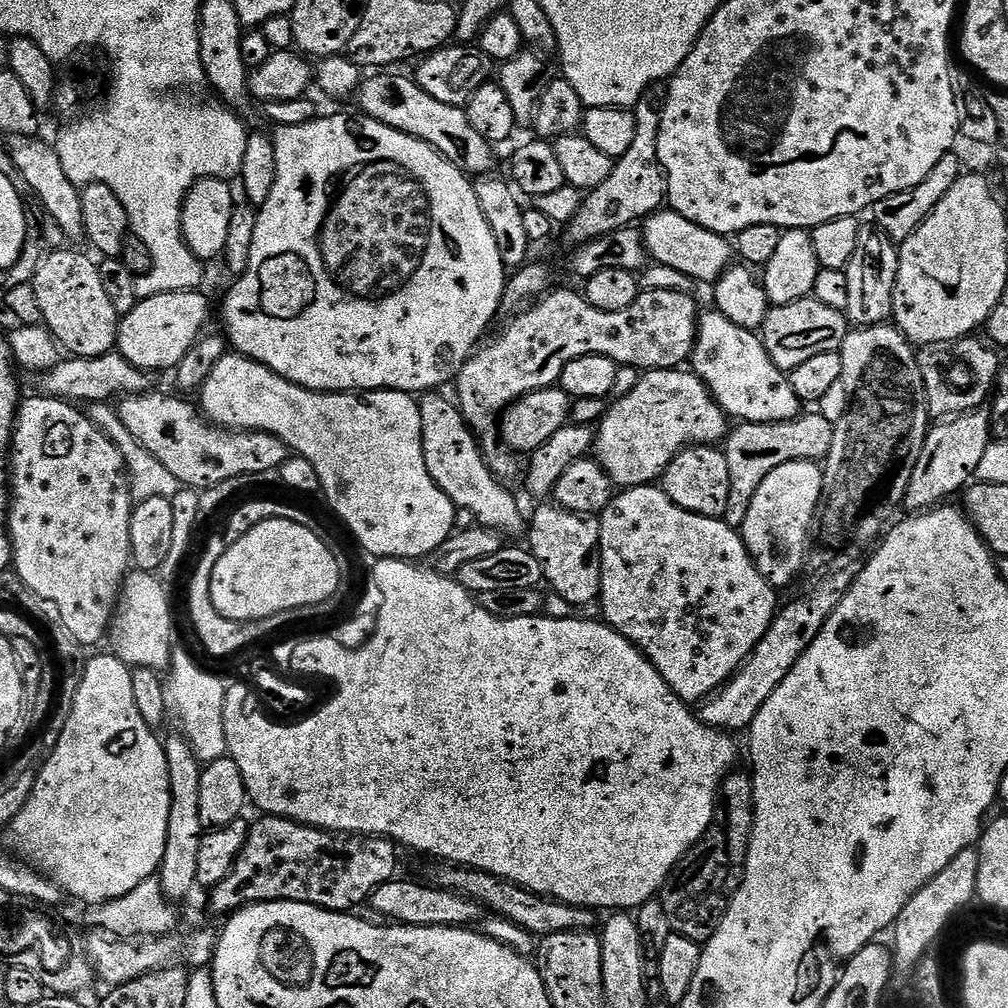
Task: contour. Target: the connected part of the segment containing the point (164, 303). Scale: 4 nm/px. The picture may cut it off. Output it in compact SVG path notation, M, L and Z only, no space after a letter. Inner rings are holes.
M200 290L167 292L154 294L145 300L137 299L134 310L120 317L116 348L135 368L143 371L156 374L159 373L159 368L175 369L190 350L190 346L194 346L194 342L205 331L208 308L204 305L202 293Z

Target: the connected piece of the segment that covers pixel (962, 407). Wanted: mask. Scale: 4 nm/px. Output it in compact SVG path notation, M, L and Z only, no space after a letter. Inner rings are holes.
M965 338L950 344L930 344L917 351L916 361L922 370L931 419L945 420L972 412L989 401L996 376L1000 373L1001 357L996 356L997 349L987 339L976 339Z

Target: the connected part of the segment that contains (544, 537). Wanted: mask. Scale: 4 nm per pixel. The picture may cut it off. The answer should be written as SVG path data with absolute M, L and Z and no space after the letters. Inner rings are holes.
M544 502L526 524L526 541L532 556L538 558L538 566L542 566L543 583L549 584L555 595L566 598L571 604L585 604L600 598L602 586L602 562L600 561L600 521L594 516L574 514L570 510L560 507L555 502Z

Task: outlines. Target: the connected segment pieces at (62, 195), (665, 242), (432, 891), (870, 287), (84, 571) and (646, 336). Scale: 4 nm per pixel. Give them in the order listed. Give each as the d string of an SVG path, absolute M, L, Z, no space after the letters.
M13 136L12 164L16 167L15 175L25 180L32 187L34 195L40 199L39 205L48 212L56 223L57 233L68 240L85 239L84 223L82 222L81 189L70 178L66 178L66 170L62 170L62 161L59 160L55 147L51 143L40 140L36 136Z
M671 210L654 212L647 217L642 224L642 235L647 255L655 263L670 266L670 270L682 270L682 274L697 282L719 280L734 260L733 245L725 237L692 224Z
M393 878L372 891L370 905L377 912L377 917L397 924L409 924L419 928L463 928L476 926L485 919L486 910L478 902L450 890L434 888L426 882Z
M861 227L854 258L850 258L846 269L850 282L850 302L846 313L849 325L872 328L876 324L885 323L891 317L899 265L900 254L893 240L878 227Z
M36 394L33 400L25 399L16 414L16 429L12 432L10 449L10 507L8 509L8 534L12 538L11 567L22 578L22 582L38 598L46 598L46 602L54 602L58 606L58 614L62 614L62 622L66 630L82 646L96 644L109 635L112 627L112 616L116 612L116 603L120 601L120 589L124 587L124 578L130 571L132 551L130 550L130 518L134 501L132 490L128 487L128 471L124 465L122 454L114 442L95 424L75 403L57 400L51 396Z
M568 288L549 291L539 297L523 312L507 321L501 336L489 339L462 366L454 381L454 399L460 405L460 413L469 428L477 434L483 434L497 427L497 417L505 408L515 404L526 394L550 388L560 383L562 370L566 370L574 358L582 358L586 354L602 354L610 358L617 366L640 368L639 370L655 370L658 368L680 368L691 357L696 345L696 326L698 323L698 307L695 295L678 294L674 290L641 291L640 297L626 310L598 310L590 306L579 291L571 292Z

